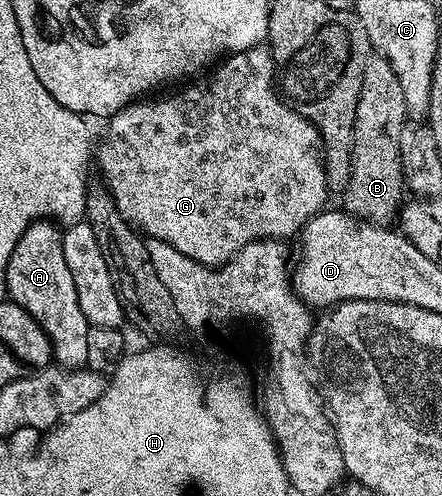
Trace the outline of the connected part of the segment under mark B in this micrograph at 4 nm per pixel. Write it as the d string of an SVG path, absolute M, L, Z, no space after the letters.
M371 53L364 68L364 84L360 88L360 100L356 104L354 143L350 149L350 181L346 184L344 209L375 224L395 221L403 205L404 191L403 156L400 140L408 120L404 91L392 64L381 54Z

